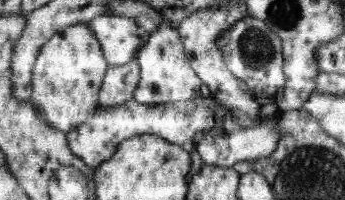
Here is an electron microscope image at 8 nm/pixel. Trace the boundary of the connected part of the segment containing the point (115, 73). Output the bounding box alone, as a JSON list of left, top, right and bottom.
[99,57,141,107]

